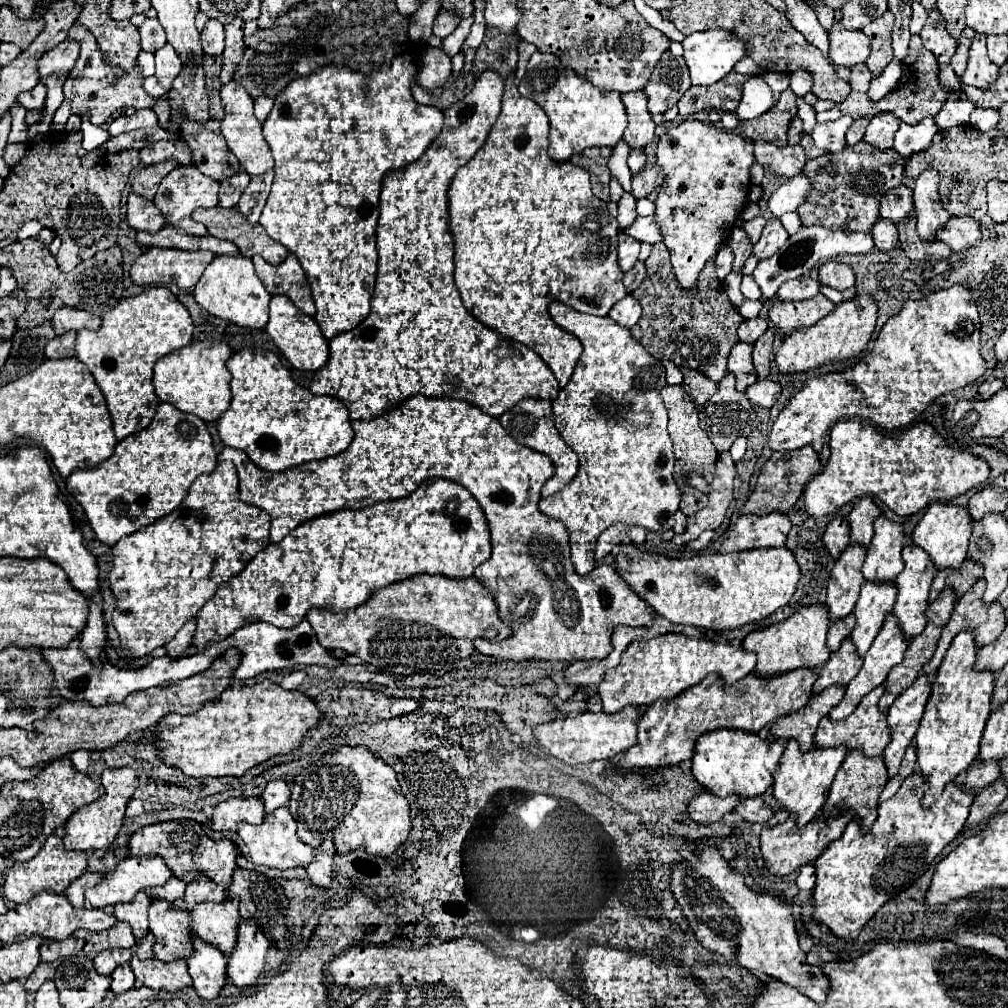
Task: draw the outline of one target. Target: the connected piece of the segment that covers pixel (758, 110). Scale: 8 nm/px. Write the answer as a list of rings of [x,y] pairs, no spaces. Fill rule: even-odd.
[[[750,77],[744,83],[744,93],[742,93],[742,101],[738,105],[738,109],[734,111],[736,117],[740,121],[744,119],[756,119],[762,113],[766,113],[772,107],[772,89],[768,87],[768,83],[760,77]]]

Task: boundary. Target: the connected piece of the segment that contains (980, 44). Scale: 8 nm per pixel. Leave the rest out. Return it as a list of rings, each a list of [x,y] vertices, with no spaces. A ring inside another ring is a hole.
[[[976,33],[976,37],[970,45],[968,67],[962,75],[962,83],[984,89],[984,87],[992,85],[996,81],[996,77],[998,77],[998,65],[994,65],[986,55],[986,35]]]

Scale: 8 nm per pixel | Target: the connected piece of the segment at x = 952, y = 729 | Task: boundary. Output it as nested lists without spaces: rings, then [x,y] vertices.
[[[970,629],[960,631],[946,651],[946,657],[932,683],[932,695],[928,699],[924,717],[916,733],[918,765],[928,779],[932,793],[942,793],[948,781],[966,771],[978,757],[982,731],[990,715],[990,703],[994,693],[994,673],[976,671],[976,641]]]

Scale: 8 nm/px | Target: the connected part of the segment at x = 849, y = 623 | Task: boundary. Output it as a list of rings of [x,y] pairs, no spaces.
[[[850,613],[848,617],[842,617],[842,621],[832,621],[830,629],[828,629],[828,647],[830,651],[836,651],[840,647],[840,643],[852,633],[856,625],[856,617],[854,613]]]

